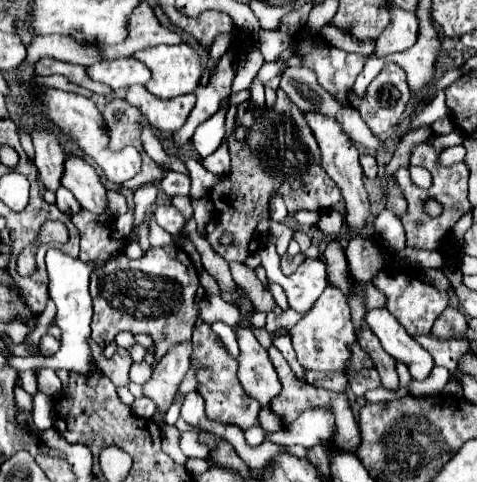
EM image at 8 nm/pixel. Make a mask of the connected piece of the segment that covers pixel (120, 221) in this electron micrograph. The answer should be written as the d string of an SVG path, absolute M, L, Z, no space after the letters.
M125 212L121 216L117 216L115 224L113 224L113 230L117 230L117 234L125 234L129 236L131 234L131 228L133 228L133 212Z

